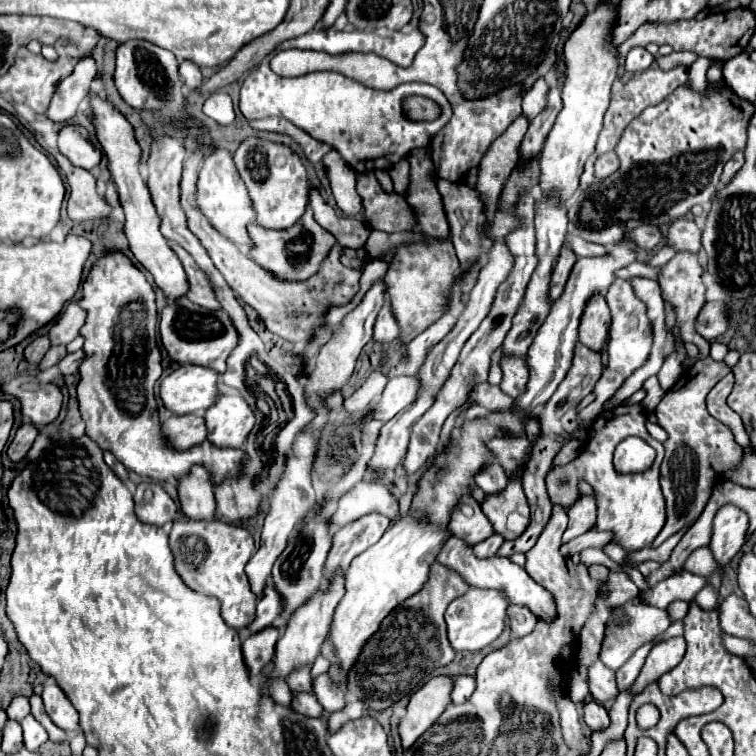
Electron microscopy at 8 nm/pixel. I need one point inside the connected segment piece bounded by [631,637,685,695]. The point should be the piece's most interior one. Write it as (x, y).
(665, 655)

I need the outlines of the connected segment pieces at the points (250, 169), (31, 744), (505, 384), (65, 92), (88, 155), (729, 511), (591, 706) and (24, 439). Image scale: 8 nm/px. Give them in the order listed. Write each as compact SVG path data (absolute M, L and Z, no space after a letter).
M249 137L235 151L235 163L241 173L241 179L245 181L249 199L253 201L257 225L267 229L287 229L293 227L297 221L301 221L309 205L311 185L307 181L307 171L299 155L295 155L285 145Z
M27 715L21 721L21 727L23 727L23 737L25 737L25 747L29 751L37 751L47 741L47 731L39 725L39 721L33 715Z
M503 355L501 357L501 371L503 371L503 379L499 383L501 391L511 395L513 399L519 397L525 391L527 379L529 379L529 369L527 369L527 361L525 357L517 357L517 355Z
M81 57L79 63L75 65L75 71L57 87L57 93L53 95L53 101L47 111L49 119L63 123L69 119L67 111L71 111L71 117L73 117L81 101L87 99L87 93L91 91L91 81L95 75L97 75L95 59Z
M65 125L59 131L59 151L75 165L91 171L101 161L97 145L91 145L91 135L81 125Z
M725 505L715 515L715 535L711 537L711 551L719 563L729 563L733 555L737 555L745 543L745 533L749 527L749 519L745 511L735 505Z
M597 701L585 703L583 713L585 713L585 723L587 723L593 731L601 731L601 729L607 729L607 727L611 725L611 719L609 719L607 709L605 709L603 705L599 705Z
M23 423L17 429L17 433L7 449L7 455L11 457L11 461L21 461L27 455L27 451L31 449L35 437L37 437L37 427L33 423Z

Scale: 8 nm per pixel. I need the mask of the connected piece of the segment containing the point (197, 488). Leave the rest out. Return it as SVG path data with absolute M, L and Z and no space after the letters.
M195 465L183 479L177 483L181 511L189 519L213 519L215 517L215 485L209 469Z

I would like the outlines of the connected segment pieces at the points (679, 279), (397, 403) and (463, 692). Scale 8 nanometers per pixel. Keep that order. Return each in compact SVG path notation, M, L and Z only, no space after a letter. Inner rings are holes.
M677 253L665 267L663 267L663 271L661 271L661 275L659 275L659 287L661 287L661 293L663 293L663 299L665 301L669 301L673 307L675 307L675 311L677 311L677 325L681 327L681 337L683 337L683 341L691 341L691 343L695 343L699 349L701 349L701 355L697 357L697 359L701 359L701 357L707 357L709 355L709 341L705 339L705 337L701 337L697 331L695 331L695 321L697 321L697 315L699 315L699 311L703 309L703 305L705 305L705 285L703 285L703 265L699 263L699 255L697 253Z
M393 377L387 381L383 395L375 401L369 411L379 421L389 421L397 411L405 409L417 397L417 377Z
M459 675L459 677L455 677L455 687L451 693L453 703L465 703L473 695L473 689L475 689L474 676Z

